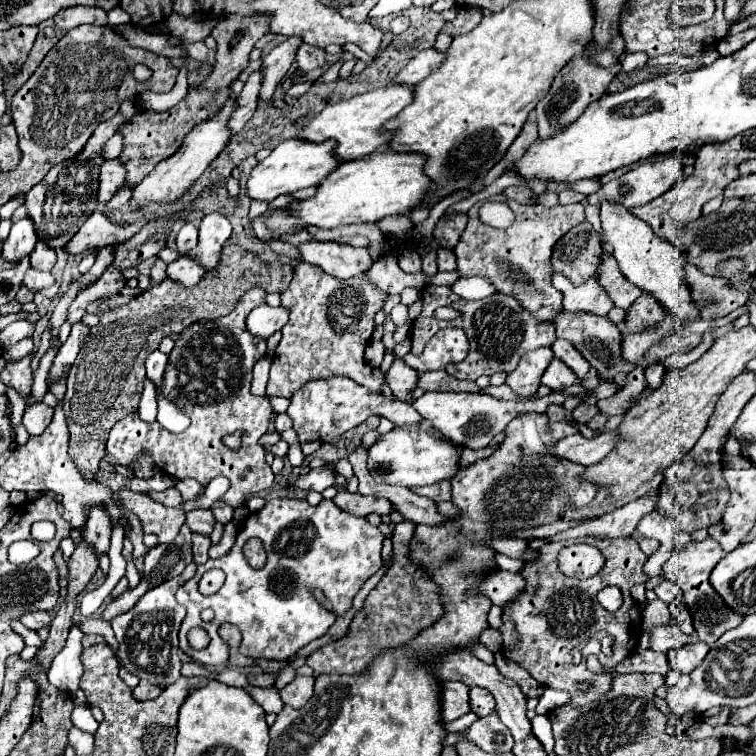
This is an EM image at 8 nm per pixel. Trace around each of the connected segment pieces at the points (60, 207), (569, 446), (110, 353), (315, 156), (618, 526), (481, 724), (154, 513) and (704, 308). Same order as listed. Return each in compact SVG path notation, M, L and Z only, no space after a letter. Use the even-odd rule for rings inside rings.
M125 100L120 107L120 111L100 123L96 127L96 131L92 133L88 145L84 147L84 151L64 163L54 165L48 175L44 177L44 181L36 187L32 187L26 193L26 209L28 209L28 217L34 223L36 235L42 243L46 243L50 249L58 249L64 247L76 233L76 229L80 229L80 225L94 213L96 209L96 195L98 195L98 173L100 173L100 165L102 165L102 145L116 133L116 129L131 119L137 111L136 100ZM82 195L82 197L80 197Z
M614 431L610 433L602 433L598 437L586 439L580 433L564 437L560 441L556 441L550 447L550 455L556 459L566 459L578 465L594 465L598 461L602 461L618 443L618 437Z
M226 245L222 251L222 259L220 259L220 273L206 273L202 277L202 281L198 285L194 285L192 289L184 289L182 285L176 285L174 281L164 279L162 283L154 283L150 285L146 291L142 291L138 297L134 297L130 303L108 309L100 315L100 323L96 327L90 329L76 365L70 369L70 383L66 385L66 395L62 399L62 409L66 413L68 419L68 429L70 429L70 457L76 463L76 467L80 469L82 477L86 481L94 481L96 479L96 471L100 465L100 459L104 457L104 449L106 449L106 439L110 429L114 427L114 423L118 423L120 419L124 419L126 415L134 413L138 409L140 403L140 395L144 389L144 361L150 355L150 351L156 351L160 341L166 335L180 335L188 325L196 323L196 321L216 321L228 313L234 311L238 299L254 289L260 287L266 293L282 293L288 287L288 281L292 281L292 267L284 265L284 263L266 263L262 259L258 259L252 251L242 249L240 245Z
M296 139L282 141L264 161L260 161L250 171L246 181L246 195L250 199L272 203L278 195L294 193L310 185L320 185L320 181L328 173L332 173L332 169L336 169L340 163L342 161L336 161L336 157L332 157L332 141L324 141L320 145L308 145L306 141L296 141Z
M646 495L642 499L636 499L612 513L606 513L598 519L590 519L584 521L576 527L570 527L562 533L556 533L552 537L546 537L548 541L566 541L572 537L584 537L584 535L592 535L592 537L628 537L634 533L638 521L646 515L652 513L656 509L658 503L658 495Z
M490 713L484 719L478 719L470 729L466 729L462 733L448 733L443 740L443 745L452 746L452 743L458 741L460 737L476 743L480 749L484 749L488 753L496 753L496 751L506 753L514 745L512 735L508 733L508 727L502 725L502 721L496 713Z
M122 489L122 507L134 509L144 525L144 533L154 533L158 543L168 543L178 535L178 529L184 523L182 507L164 507L152 501L144 493L134 493L130 489Z
M690 263L686 265L686 275L692 289L692 299L700 309L702 319L726 317L730 311L736 311L746 303L744 293L740 293L728 279L708 277Z

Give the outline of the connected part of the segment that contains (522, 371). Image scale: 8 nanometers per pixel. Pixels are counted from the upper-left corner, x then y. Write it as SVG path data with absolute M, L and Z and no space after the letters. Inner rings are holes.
M536 349L532 353L526 353L518 369L506 377L506 385L520 397L532 397L540 387L540 377L552 359L552 349Z

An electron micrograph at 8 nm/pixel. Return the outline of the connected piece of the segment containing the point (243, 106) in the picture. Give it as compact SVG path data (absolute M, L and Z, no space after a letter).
M252 71L242 93L236 97L236 109L228 119L230 137L236 135L246 125L246 121L252 117L256 109L256 101L258 101L258 91L260 91L260 71Z

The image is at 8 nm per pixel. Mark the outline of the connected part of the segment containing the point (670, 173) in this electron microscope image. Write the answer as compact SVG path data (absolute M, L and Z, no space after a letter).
M666 155L664 159L660 161L648 161L648 163L642 163L638 167L634 167L632 171L624 173L622 177L606 183L598 193L586 197L588 203L592 205L600 205L602 201L612 201L612 203L620 203L624 205L626 209L632 209L632 207L640 207L644 203L650 203L652 199L660 197L664 191L668 191L672 185L676 185L680 179L683 179L683 164L679 157L675 155Z

